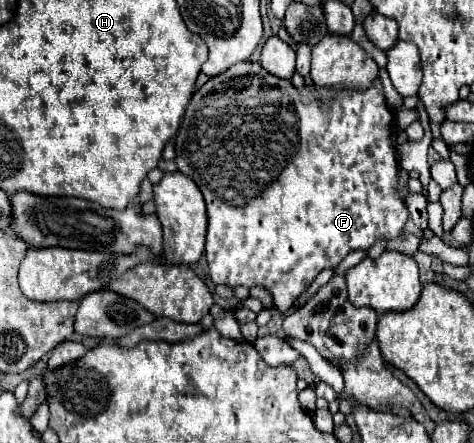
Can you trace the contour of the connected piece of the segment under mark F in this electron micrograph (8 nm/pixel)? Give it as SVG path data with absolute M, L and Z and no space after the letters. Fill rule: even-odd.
M243 62L231 66L227 72L213 76L203 84L193 96L187 106L185 118L181 122L181 134L177 132L177 158L175 164L181 174L193 178L193 182L203 192L203 198L207 198L207 214L209 214L209 228L207 228L207 246L205 256L209 262L209 274L215 284L225 286L261 286L269 290L275 308L285 314L295 300L311 286L311 282L317 278L317 274L325 268L335 268L349 252L353 250L369 250L375 240L379 238L395 238L403 232L403 226L409 218L409 210L401 196L397 194L399 188L399 162L395 148L391 146L391 132L393 132L393 112L389 110L381 82L375 82L375 86L355 92L355 90L329 90L313 86L309 90L307 86L297 90L289 80L281 80L273 74L267 74L261 64L257 62ZM317 94L321 94L323 102L317 102Z

